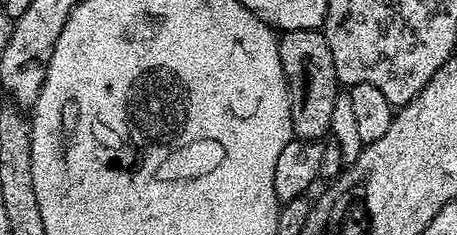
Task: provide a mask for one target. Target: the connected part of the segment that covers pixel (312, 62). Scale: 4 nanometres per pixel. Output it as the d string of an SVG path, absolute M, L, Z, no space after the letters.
M320 29L285 31L279 36L279 40L280 60L288 82L293 136L297 139L323 140L330 132L330 116L334 113L334 101L338 90L330 45Z

